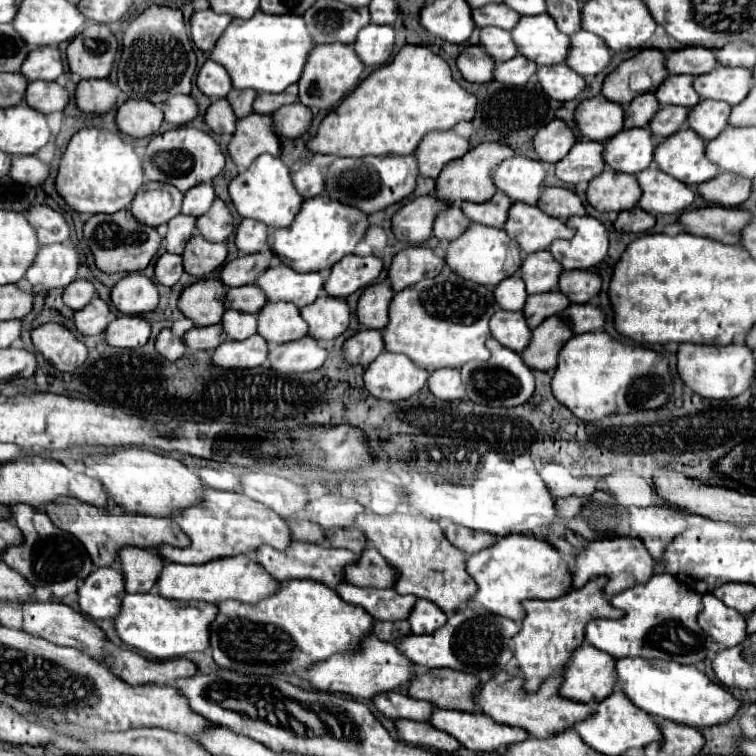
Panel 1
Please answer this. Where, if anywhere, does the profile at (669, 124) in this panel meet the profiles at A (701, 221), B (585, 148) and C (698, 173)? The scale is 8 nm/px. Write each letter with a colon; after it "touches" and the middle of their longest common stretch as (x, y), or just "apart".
A: apart
B: apart
C: touches (672, 134)

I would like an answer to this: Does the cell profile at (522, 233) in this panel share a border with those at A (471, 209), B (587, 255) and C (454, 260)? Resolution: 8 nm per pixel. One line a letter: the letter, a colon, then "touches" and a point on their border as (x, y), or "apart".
A: touches (508, 215)
B: touches (564, 238)
C: touches (515, 240)

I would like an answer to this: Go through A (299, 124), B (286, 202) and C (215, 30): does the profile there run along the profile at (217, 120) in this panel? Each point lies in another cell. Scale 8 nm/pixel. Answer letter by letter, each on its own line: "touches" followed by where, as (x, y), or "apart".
A: apart
B: apart
C: apart

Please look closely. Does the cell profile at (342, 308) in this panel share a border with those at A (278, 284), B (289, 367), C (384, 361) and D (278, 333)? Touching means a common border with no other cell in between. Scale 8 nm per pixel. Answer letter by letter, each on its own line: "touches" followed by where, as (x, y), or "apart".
A: touches (313, 301)
B: touches (317, 339)
C: apart
D: touches (304, 320)

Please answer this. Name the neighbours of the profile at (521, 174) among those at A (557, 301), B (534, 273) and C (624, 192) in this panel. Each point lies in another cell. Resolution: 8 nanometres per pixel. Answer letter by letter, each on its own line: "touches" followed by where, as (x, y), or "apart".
A: apart
B: apart
C: apart

